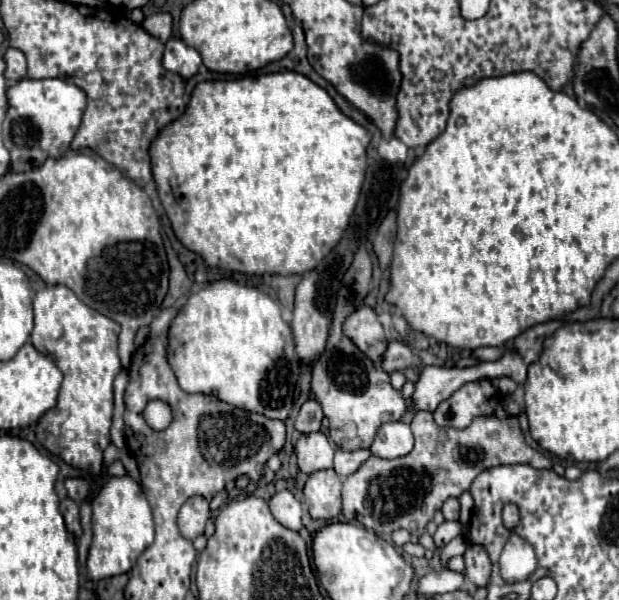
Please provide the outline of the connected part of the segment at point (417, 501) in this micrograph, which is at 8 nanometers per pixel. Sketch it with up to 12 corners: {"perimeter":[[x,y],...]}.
{"perimeter":[[431,412],[415,448],[343,480],[343,516],[379,536],[423,534],[485,468],[549,458],[517,418],[457,430]]}

